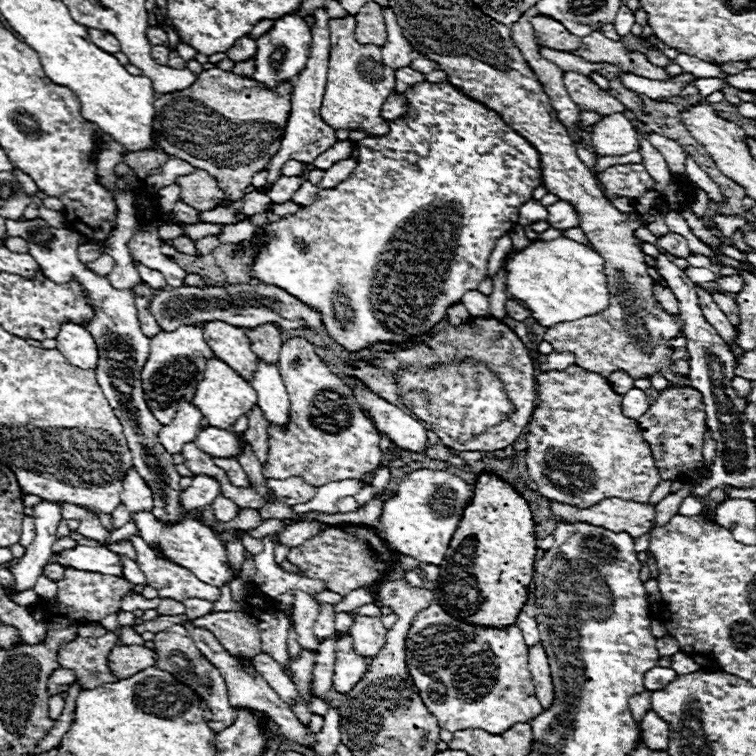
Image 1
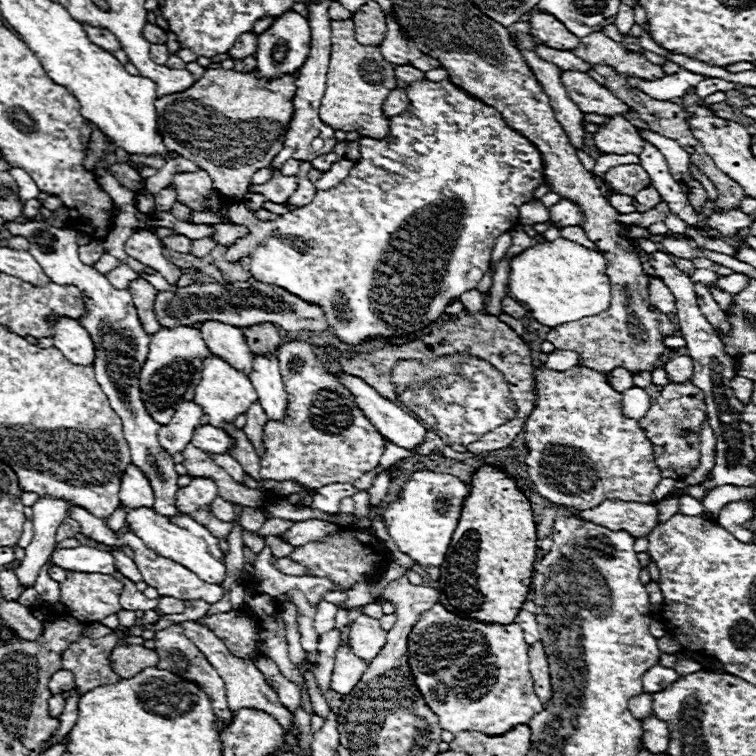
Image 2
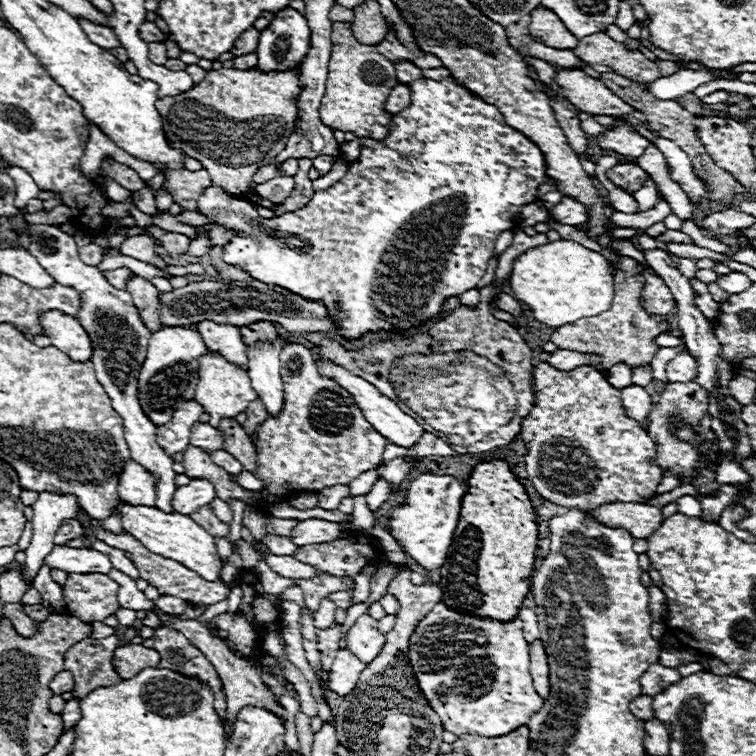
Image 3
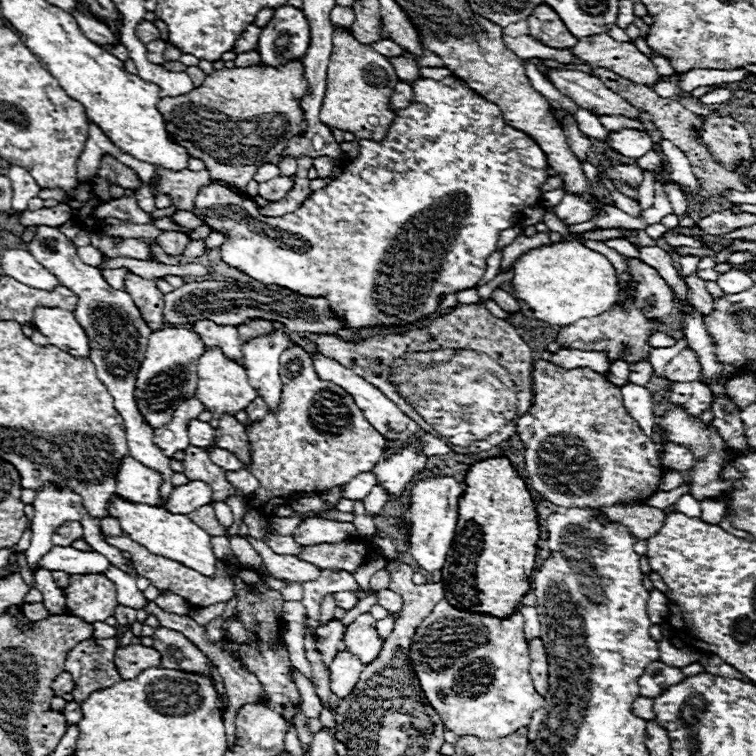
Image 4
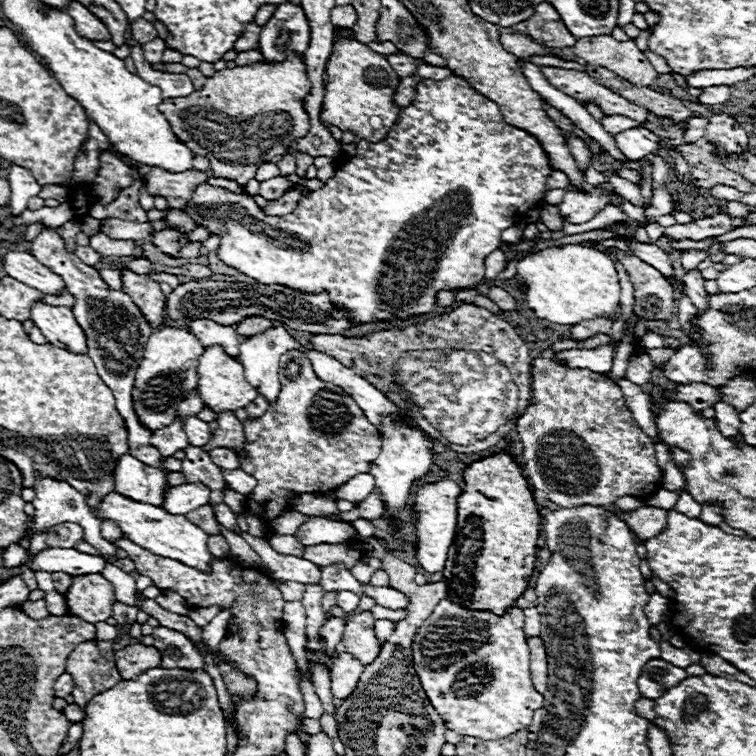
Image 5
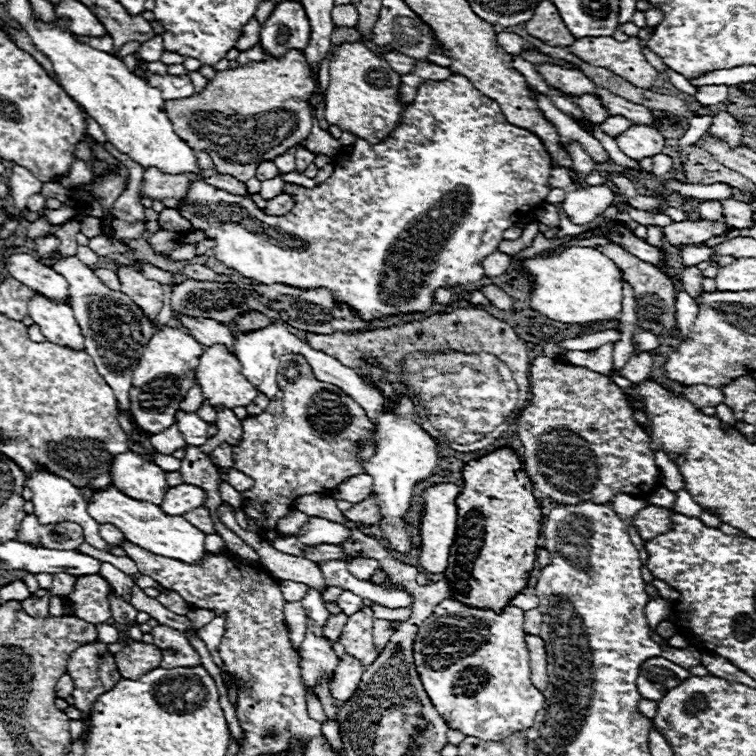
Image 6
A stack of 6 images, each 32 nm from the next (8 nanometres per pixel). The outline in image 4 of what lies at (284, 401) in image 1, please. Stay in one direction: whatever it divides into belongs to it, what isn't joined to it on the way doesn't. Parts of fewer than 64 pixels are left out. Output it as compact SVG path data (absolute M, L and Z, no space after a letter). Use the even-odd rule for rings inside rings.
M274 330L272 334L258 336L242 344L248 382L258 390L258 396L266 400L268 408L276 408L282 394L278 358L286 348L292 346L296 346L296 342L292 342L284 330Z

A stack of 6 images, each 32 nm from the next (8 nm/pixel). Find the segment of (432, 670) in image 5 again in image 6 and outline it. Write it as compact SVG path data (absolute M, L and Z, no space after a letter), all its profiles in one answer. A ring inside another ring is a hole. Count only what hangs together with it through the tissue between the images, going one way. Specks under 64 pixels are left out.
M454 598L442 600L442 604L438 604L438 608L422 622L414 640L414 664L434 708L438 708L452 730L498 742L534 724L536 712L544 708L544 694L530 682L528 646L524 642L522 626L524 612L516 606L508 604L496 614L490 608L472 608Z

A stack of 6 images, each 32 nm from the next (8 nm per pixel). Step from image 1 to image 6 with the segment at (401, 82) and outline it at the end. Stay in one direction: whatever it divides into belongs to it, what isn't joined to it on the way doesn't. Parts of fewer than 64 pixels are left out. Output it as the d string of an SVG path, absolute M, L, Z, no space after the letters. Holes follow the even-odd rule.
M386 52L386 54L382 54L382 58L390 64L390 68L394 70L394 72L398 72L400 76L402 74L406 74L406 72L412 72L414 70L414 64L416 64L416 60L412 60L410 56L406 56L406 54L398 54L398 52Z

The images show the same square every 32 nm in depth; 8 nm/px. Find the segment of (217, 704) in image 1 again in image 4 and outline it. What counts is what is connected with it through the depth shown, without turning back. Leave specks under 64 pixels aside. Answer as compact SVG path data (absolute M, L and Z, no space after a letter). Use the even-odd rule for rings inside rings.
M156 628L154 630L154 648L160 652L162 668L170 670L184 670L184 672L202 672L210 676L210 664L206 656L180 632L170 628Z

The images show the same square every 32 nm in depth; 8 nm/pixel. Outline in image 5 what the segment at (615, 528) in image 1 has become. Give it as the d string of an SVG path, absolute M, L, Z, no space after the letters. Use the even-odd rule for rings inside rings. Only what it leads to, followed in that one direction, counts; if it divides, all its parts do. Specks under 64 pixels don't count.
M642 506L632 514L620 514L614 510L614 514L620 520L624 520L640 540L648 540L660 534L666 528L666 520L668 520L668 510L654 508L654 506Z

